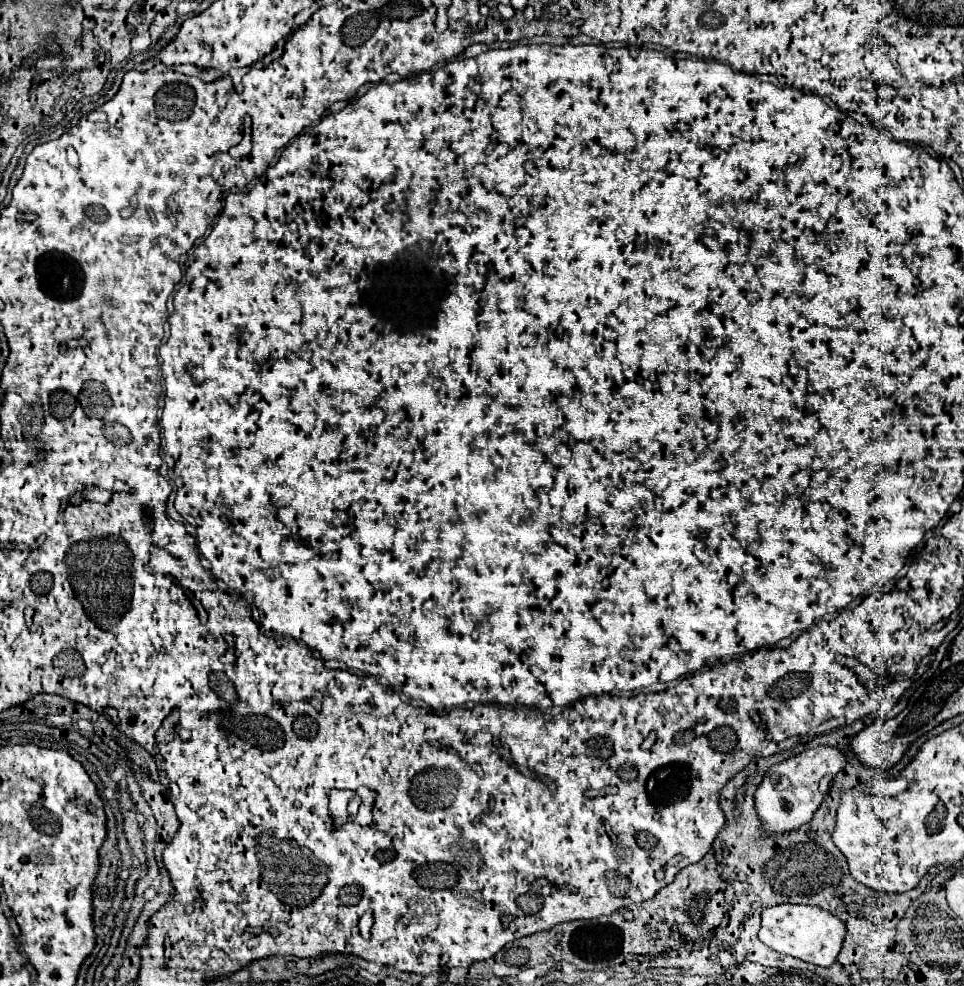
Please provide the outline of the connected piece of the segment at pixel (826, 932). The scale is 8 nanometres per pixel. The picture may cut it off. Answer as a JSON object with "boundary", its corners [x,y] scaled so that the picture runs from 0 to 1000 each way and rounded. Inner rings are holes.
{"boundary":[[[810,917],[791,923],[791,935],[789,935],[789,953],[794,959],[808,968],[816,968],[835,976],[841,976],[845,980],[862,980],[874,959],[874,951],[879,947],[877,937],[864,929],[858,923],[852,923],[848,919],[823,919],[823,917]]]}

